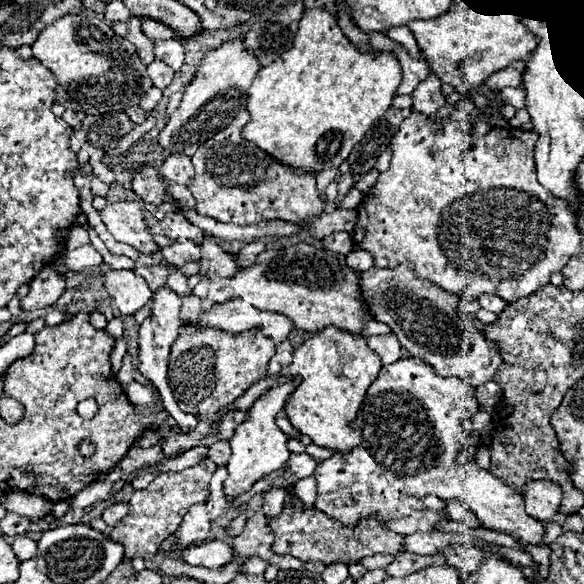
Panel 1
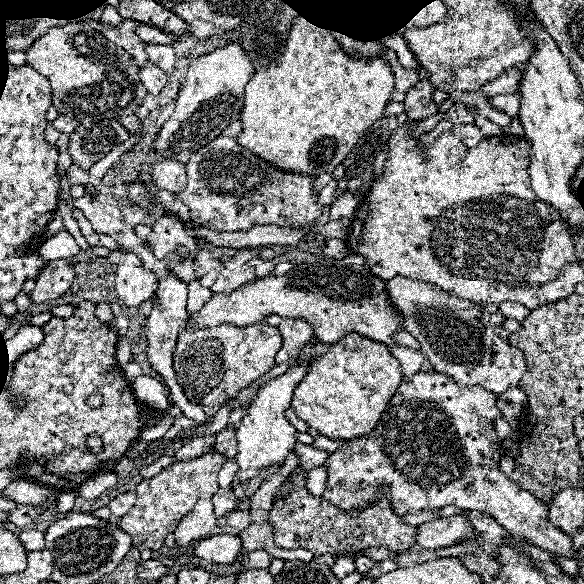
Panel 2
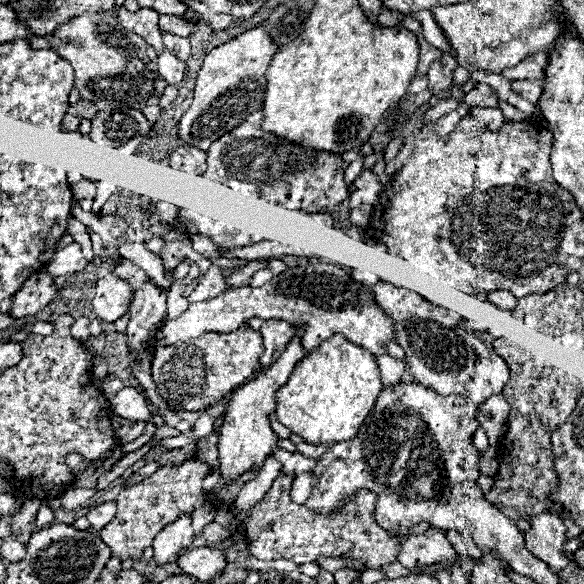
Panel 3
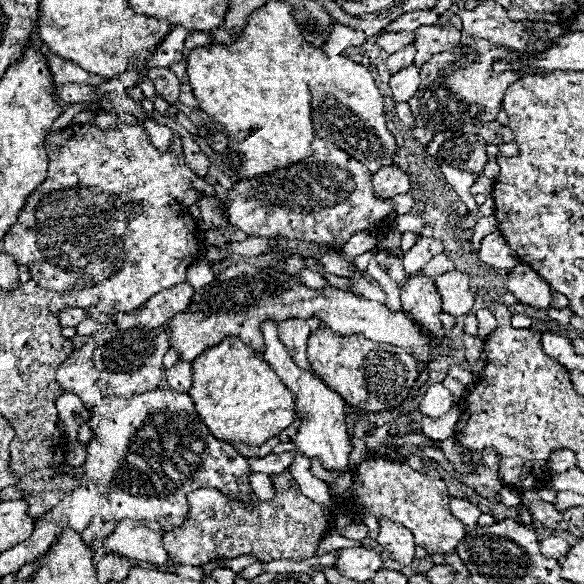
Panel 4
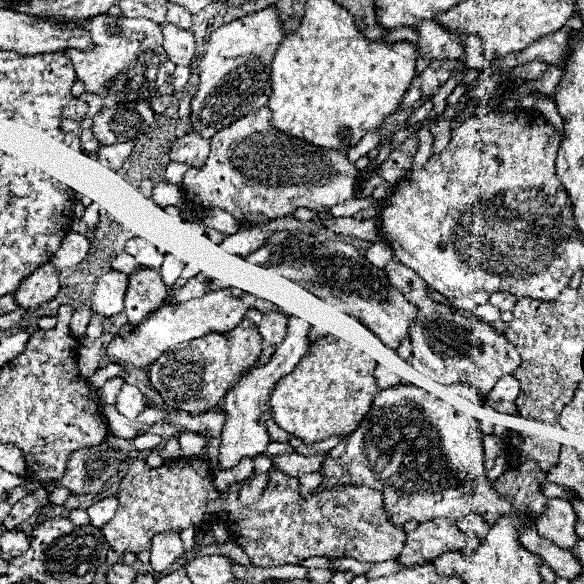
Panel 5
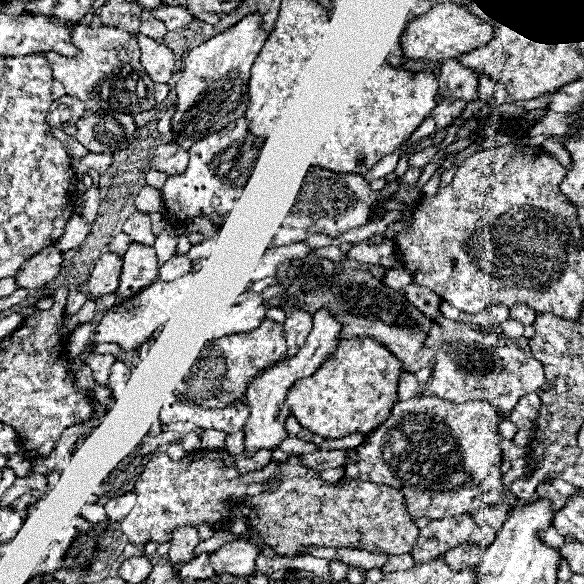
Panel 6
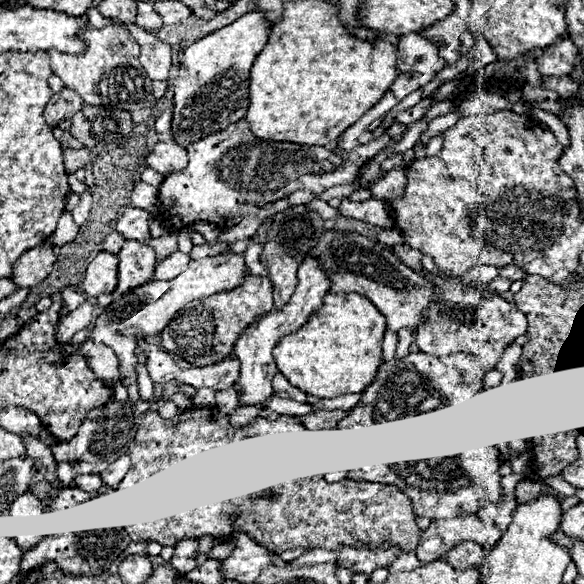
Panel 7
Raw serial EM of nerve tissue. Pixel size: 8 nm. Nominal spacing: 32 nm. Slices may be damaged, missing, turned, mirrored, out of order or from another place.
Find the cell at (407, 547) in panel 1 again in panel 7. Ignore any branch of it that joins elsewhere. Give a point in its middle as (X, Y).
(437, 541)

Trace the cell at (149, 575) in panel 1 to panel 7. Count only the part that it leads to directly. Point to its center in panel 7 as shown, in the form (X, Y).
(136, 570)

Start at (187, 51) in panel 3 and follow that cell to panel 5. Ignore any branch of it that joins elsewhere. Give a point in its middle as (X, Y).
(177, 15)

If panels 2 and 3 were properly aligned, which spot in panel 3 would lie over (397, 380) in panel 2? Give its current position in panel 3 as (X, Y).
(379, 386)

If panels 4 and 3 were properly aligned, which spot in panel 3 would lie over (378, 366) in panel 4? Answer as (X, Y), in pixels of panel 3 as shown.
(190, 364)

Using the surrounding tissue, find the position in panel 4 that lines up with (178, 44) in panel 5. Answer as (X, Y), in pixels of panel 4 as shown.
(406, 80)

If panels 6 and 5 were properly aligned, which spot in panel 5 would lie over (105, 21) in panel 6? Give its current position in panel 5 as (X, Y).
(128, 12)

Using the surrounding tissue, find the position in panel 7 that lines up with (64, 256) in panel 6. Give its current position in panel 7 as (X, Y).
(56, 254)

